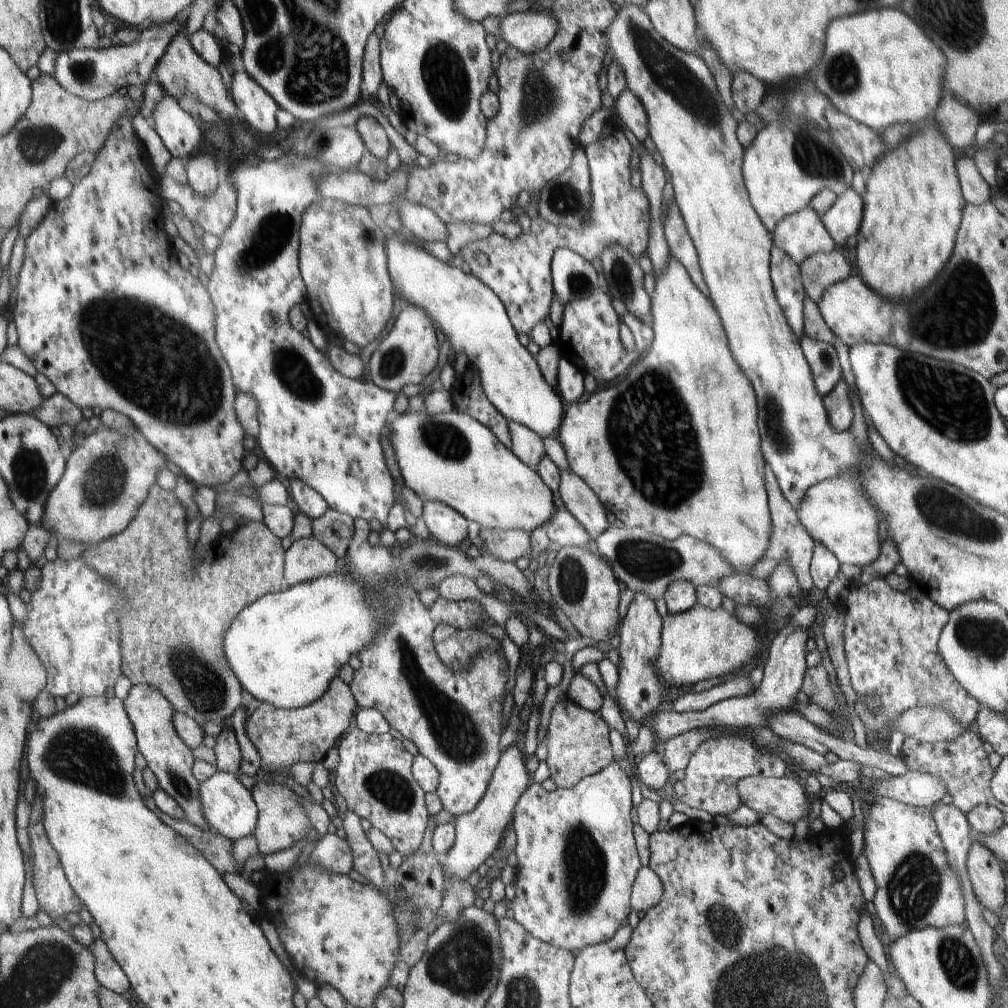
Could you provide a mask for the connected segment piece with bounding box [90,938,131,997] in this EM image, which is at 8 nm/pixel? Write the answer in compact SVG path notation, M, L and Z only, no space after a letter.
M101 938L95 939L90 946L90 952L96 959L94 974L101 986L120 996L131 997L131 984L114 957L110 956L106 942Z

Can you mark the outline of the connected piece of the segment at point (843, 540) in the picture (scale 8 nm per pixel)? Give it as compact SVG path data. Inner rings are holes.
M838 476L832 480L823 480L806 489L796 516L802 528L818 542L822 542L832 554L836 555L842 566L856 566L866 568L874 564L883 550L883 541L880 540L878 528L880 520L874 512L872 504L858 492L858 478L856 476Z

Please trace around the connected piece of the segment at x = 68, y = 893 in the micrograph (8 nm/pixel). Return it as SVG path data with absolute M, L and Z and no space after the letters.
M42 821L38 822L36 826L29 826L28 838L30 838L30 850L32 850L32 886L40 904L39 908L46 910L46 914L50 916L52 920L60 920L60 918L66 918L66 914L72 914L72 912L80 912L80 910L86 909L82 900L74 894L74 889L70 886L58 854L54 852L54 848L50 846L50 841L46 836Z

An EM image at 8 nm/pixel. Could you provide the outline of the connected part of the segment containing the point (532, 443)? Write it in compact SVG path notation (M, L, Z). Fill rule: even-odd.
M508 421L508 432L511 438L511 451L522 461L528 468L536 470L538 462L542 456L546 455L542 439L536 432L526 428L524 424Z

